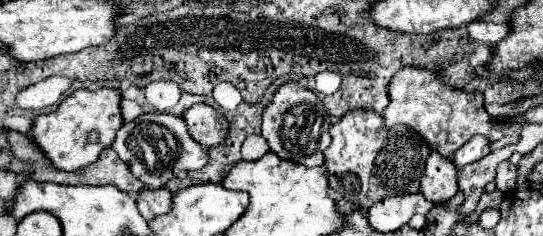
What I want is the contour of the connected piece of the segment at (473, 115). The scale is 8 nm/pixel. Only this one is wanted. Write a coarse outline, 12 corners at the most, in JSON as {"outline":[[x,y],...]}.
{"outline":[[424,68],[388,84],[386,128],[404,124],[450,158],[510,120],[480,92],[444,86]]}

